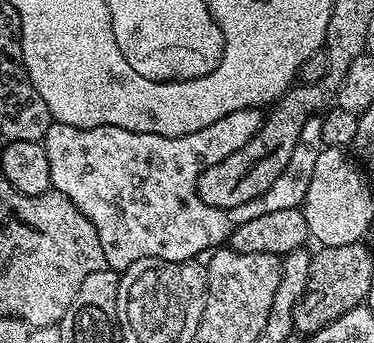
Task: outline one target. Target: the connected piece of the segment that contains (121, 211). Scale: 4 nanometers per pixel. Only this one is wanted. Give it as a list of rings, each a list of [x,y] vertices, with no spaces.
[[[259,108],[229,112],[229,116],[213,120],[213,124],[181,136],[146,134],[116,126],[94,126],[87,130],[83,126],[70,126],[52,121],[41,141],[49,156],[49,176],[54,193],[64,194],[69,200],[73,200],[73,204],[93,224],[93,228],[97,228],[97,237],[101,239],[101,252],[105,252],[107,266],[116,272],[122,272],[137,264],[137,260],[146,258],[170,262],[198,259],[202,250],[211,252],[222,247],[233,231],[245,224],[245,220],[253,220],[253,216],[265,216],[265,212],[277,212],[281,208],[302,207],[305,192],[309,192],[309,180],[313,180],[317,156],[321,156],[325,149],[321,136],[323,120],[319,116],[310,118],[305,124],[297,148],[293,148],[293,156],[289,156],[285,172],[281,172],[281,176],[277,176],[277,180],[273,180],[269,189],[258,198],[237,208],[222,210],[205,204],[205,200],[201,200],[197,192],[197,180],[201,172],[225,160],[225,156],[244,146],[259,130],[264,117],[264,111]]]

